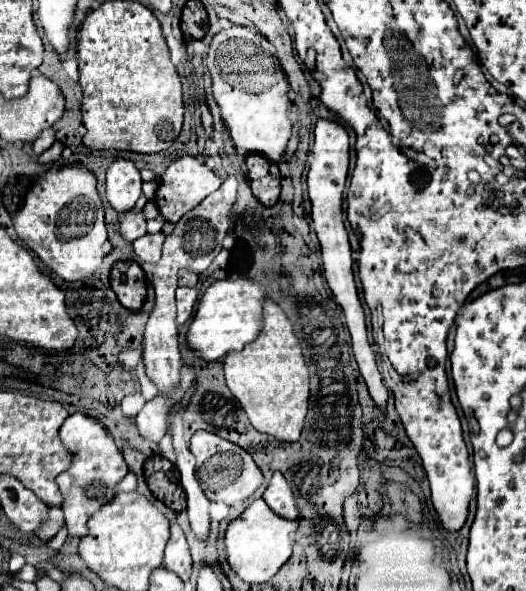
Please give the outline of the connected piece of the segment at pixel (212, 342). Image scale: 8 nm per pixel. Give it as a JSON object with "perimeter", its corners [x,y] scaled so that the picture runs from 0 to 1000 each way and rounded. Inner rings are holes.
{"perimeter":[[[466,469],[447,475],[424,472],[409,475],[378,506],[375,526],[356,560],[356,591],[371,607],[386,614],[413,611],[428,604],[435,594],[458,594],[470,580],[485,577],[496,557],[496,516],[504,509],[504,496],[489,479],[477,479]]]}

